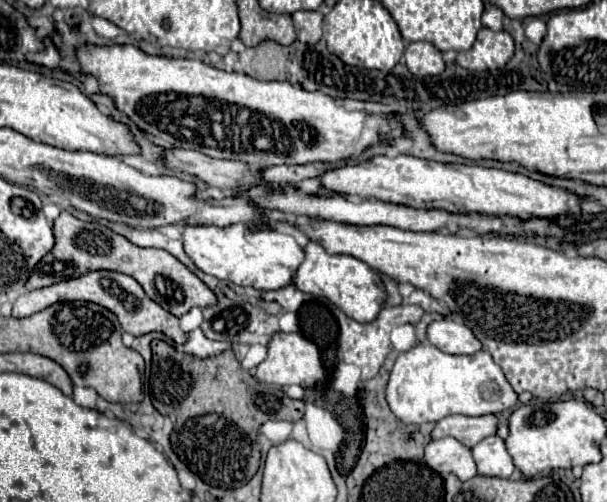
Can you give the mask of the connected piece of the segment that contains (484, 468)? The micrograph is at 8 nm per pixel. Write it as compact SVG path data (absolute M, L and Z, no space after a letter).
M491 435L483 439L471 451L473 451L473 457L477 459L477 471L481 475L511 477L511 473L515 471L515 463L507 453L505 441L499 435Z

